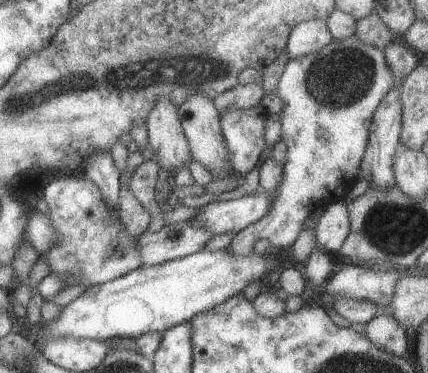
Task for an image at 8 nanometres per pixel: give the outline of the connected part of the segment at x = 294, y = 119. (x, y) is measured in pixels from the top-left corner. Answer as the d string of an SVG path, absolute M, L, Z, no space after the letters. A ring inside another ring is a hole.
M358 36L332 40L320 51L302 58L289 59L282 72L276 91L281 100L282 139L287 145L287 154L279 195L259 222L250 224L235 233L227 250L235 257L250 256L258 239L268 239L272 248L292 247L302 233L306 219L315 209L324 210L328 204L343 201L358 178L358 170L368 147L372 118L380 102L395 85L395 75L388 65L385 53L376 46L364 43Z

